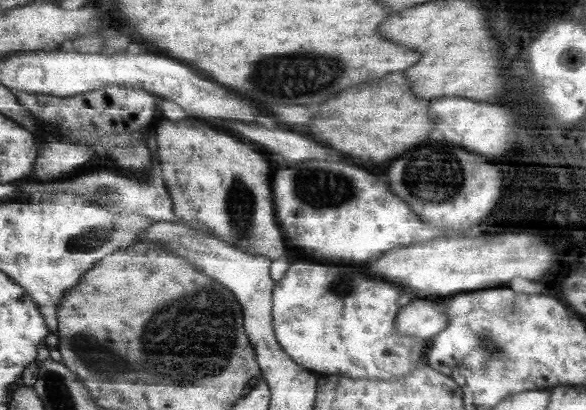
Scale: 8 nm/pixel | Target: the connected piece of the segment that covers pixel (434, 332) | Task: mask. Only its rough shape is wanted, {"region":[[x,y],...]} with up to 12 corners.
{"region":[[436,302],[400,308],[396,333],[424,342],[448,326]]}

